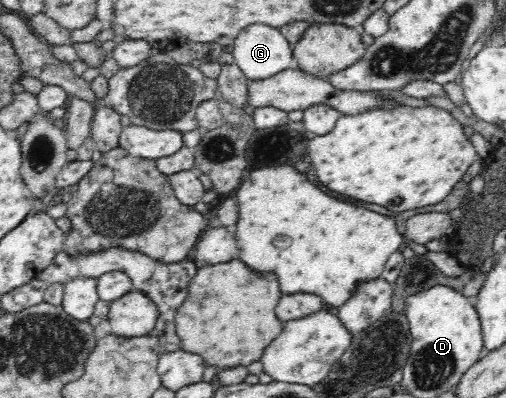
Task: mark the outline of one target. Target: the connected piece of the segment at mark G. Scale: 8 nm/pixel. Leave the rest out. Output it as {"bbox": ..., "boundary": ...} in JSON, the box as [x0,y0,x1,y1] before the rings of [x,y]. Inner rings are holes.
{"bbox":[233,25,295,80],"boundary":[[[251,25],[233,44],[234,63],[250,80],[264,80],[295,67],[287,38],[269,25]]]}

